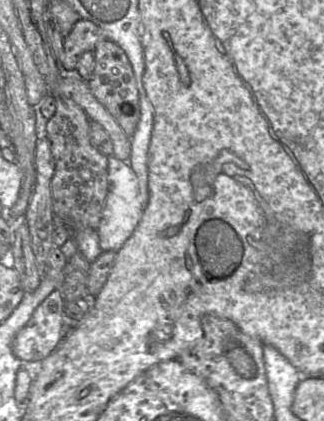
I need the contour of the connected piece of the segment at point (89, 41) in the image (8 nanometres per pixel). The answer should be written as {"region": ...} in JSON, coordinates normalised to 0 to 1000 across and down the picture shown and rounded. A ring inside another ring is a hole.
{"region":[[[247,45],[216,78],[198,90],[198,135],[188,154],[204,169],[235,169],[247,133],[265,124],[290,124],[299,105],[327,95],[315,69],[293,55]]]}

